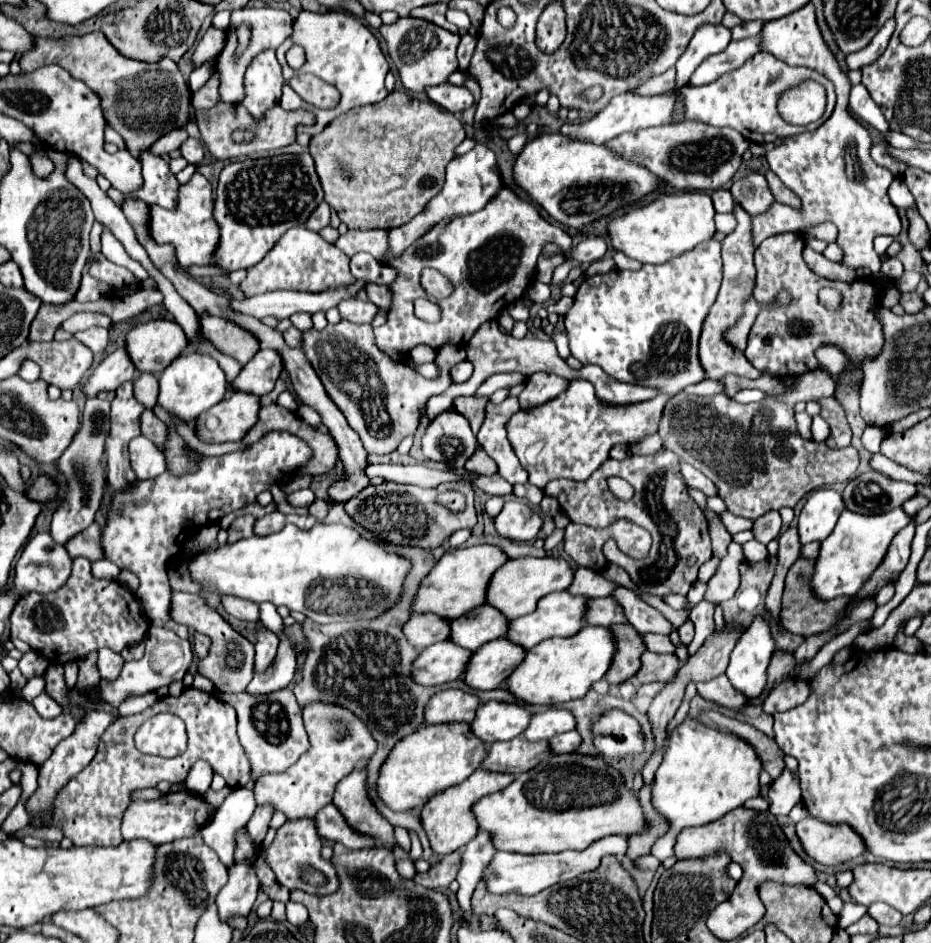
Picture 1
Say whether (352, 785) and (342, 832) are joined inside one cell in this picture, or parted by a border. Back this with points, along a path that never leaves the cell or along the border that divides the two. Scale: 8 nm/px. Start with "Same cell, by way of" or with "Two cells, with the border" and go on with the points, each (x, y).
Two cells, with the border (333, 803), (344, 814), (346, 821), (354, 829), (356, 829), (356, 831), (371, 835), (375, 838), (379, 838), (379, 842), (381, 844)

